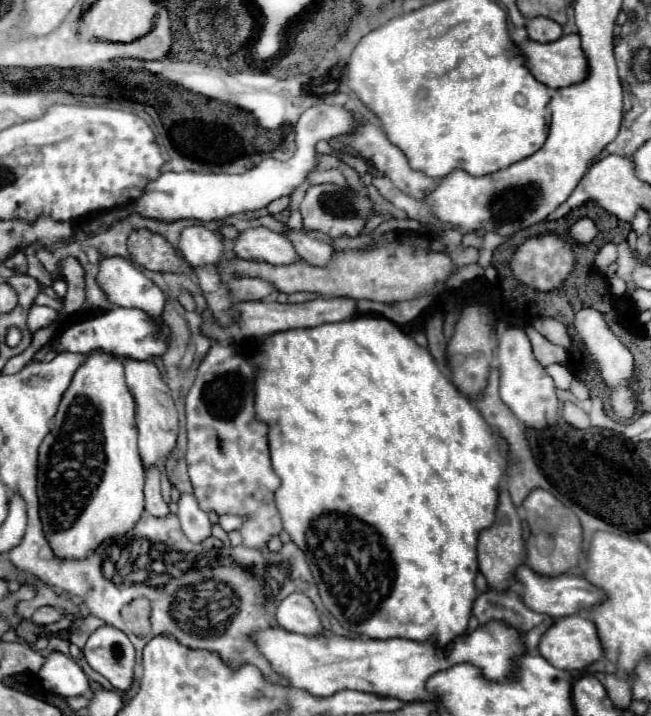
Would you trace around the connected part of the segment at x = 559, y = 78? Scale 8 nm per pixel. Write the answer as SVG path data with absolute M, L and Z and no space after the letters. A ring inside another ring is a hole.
M563 35L559 41L553 41L553 43L525 41L525 43L517 43L517 49L519 49L519 55L525 57L525 65L531 71L531 75L539 83L547 85L549 89L559 89L559 87L579 83L587 75L587 59L581 51L579 35Z

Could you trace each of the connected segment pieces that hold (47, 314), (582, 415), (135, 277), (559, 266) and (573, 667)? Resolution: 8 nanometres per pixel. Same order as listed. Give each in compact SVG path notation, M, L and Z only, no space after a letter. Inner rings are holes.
M33 305L33 307L31 307L31 311L29 311L29 321L27 321L27 325L29 325L31 333L35 333L37 329L47 327L53 319L57 319L57 315L59 315L59 313L57 313L55 309L51 309L51 307Z
M565 403L565 407L563 407L563 417L565 417L565 421L567 421L569 425L573 425L575 429L589 429L589 427L591 427L589 415L587 415L583 409L579 409L577 405L573 405L573 403Z
M107 257L99 263L97 283L117 307L141 309L155 319L163 315L163 291L123 257Z
M545 233L539 237L529 237L523 245L517 247L513 259L511 259L511 271L515 275L515 279L519 279L523 285L537 289L537 291L553 291L559 289L569 275L575 269L575 255L573 255L573 247L569 241L563 241L561 237L553 235L553 233Z
M571 615L565 619L555 621L547 633L541 637L539 643L539 653L551 661L551 665L559 667L559 669L567 669L567 671L583 671L587 669L591 663L599 661L603 657L603 647L595 629L595 623L587 617L587 615Z

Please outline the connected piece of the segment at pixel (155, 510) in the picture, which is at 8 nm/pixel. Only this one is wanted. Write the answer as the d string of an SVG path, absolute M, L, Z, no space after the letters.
M157 467L145 471L145 511L153 517L167 517L169 515L169 505L161 497Z

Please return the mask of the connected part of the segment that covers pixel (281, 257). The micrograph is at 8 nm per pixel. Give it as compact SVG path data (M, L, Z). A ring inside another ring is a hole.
M265 227L241 231L235 239L235 253L247 261L263 261L269 265L291 265L301 261L293 243Z

